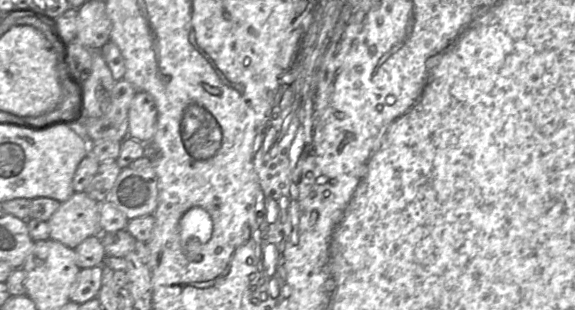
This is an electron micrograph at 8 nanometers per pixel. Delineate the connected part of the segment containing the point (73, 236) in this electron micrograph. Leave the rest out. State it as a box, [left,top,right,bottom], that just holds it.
[47,192,100,249]

